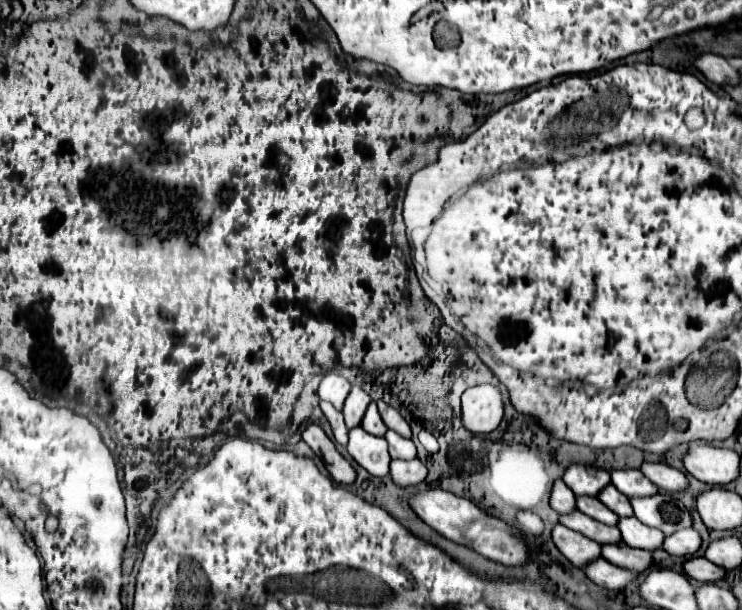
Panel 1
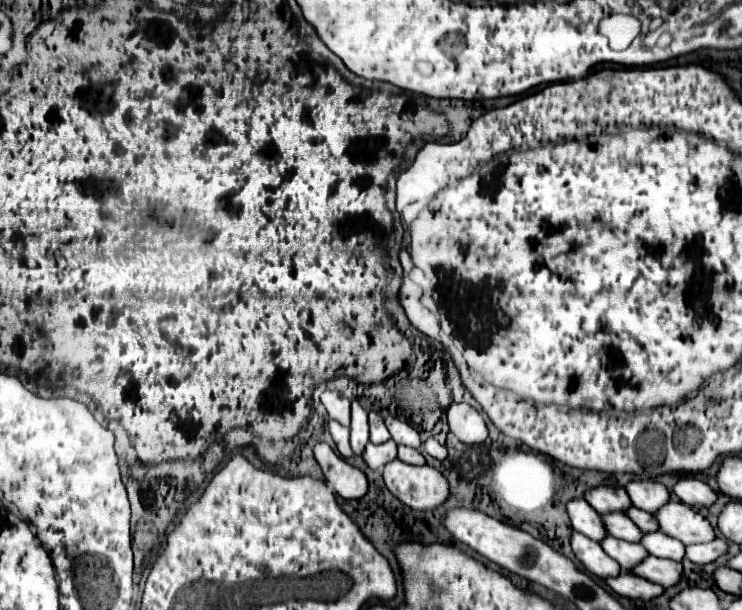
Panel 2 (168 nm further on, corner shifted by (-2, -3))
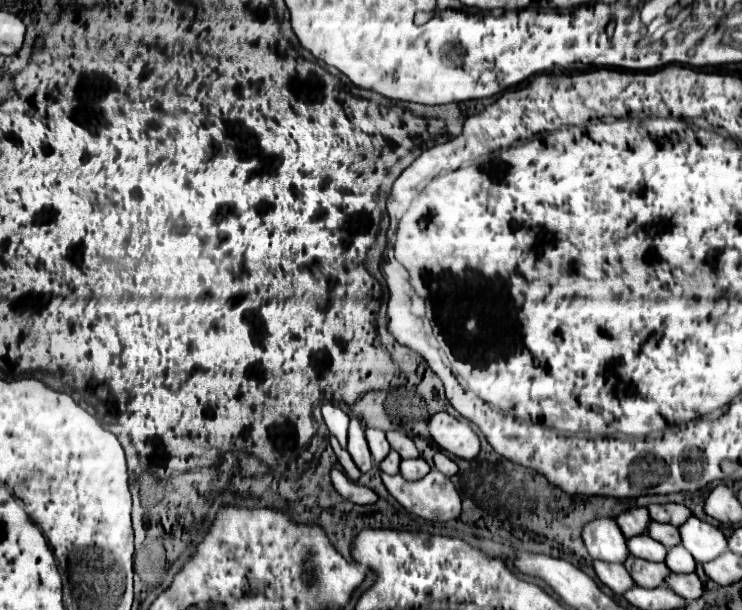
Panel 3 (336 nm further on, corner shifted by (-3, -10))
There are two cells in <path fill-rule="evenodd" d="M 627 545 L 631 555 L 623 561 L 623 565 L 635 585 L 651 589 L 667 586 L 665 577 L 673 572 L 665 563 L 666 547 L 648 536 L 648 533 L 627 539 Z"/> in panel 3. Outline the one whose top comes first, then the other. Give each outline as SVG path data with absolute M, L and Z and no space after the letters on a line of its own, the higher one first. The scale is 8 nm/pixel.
M648 533L627 539L627 545L631 556L651 562L665 563L666 547L652 539L651 536L648 536Z
M629 555L628 560L623 561L623 565L631 574L634 583L644 588L659 588L667 586L665 577L673 574L666 563L651 562L642 560L639 557Z

